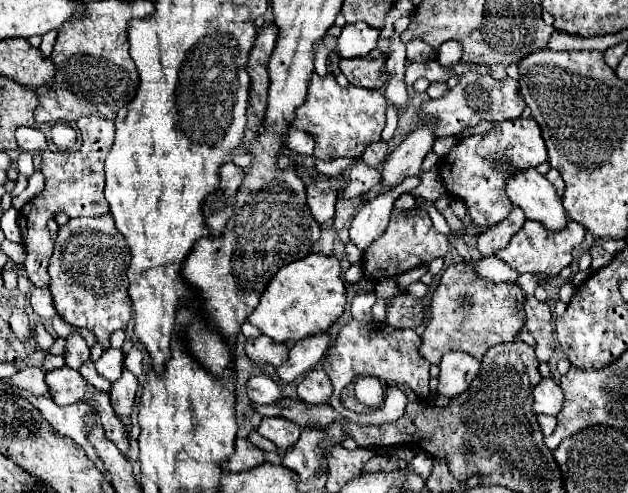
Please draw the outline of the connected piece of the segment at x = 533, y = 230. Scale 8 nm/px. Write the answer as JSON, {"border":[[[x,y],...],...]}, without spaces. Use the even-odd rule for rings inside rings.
{"border":[[[567,217],[567,227],[561,231],[549,231],[545,229],[545,225],[537,223],[537,221],[525,221],[525,225],[519,229],[519,233],[515,233],[507,245],[505,251],[499,251],[497,257],[503,259],[509,267],[517,269],[521,275],[523,273],[537,273],[541,277],[551,277],[557,275],[563,267],[567,267],[573,259],[571,251],[575,245],[579,245],[585,237],[585,229],[575,223],[573,219]]]}

